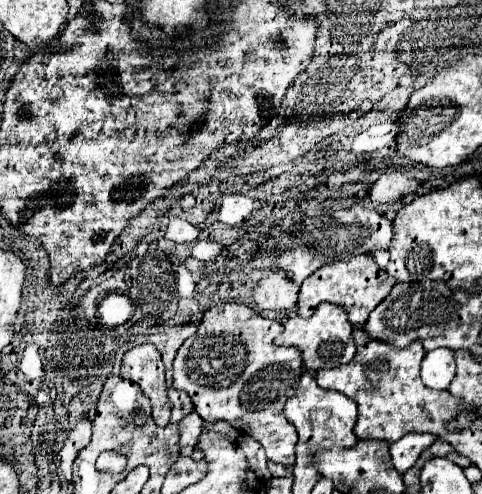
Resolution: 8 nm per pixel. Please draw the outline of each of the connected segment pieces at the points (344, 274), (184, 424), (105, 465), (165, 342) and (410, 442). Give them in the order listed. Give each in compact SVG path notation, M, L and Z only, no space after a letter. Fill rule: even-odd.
M368 254L352 256L348 262L326 264L302 282L302 288L298 294L298 314L302 318L308 318L308 316L312 316L312 312L318 304L332 302L332 304L342 306L348 312L348 320L354 326L362 326L366 322L368 314L388 296L388 292L392 290L394 284L396 284L396 280L392 280L384 270L380 270L374 264L372 256L368 256Z
M192 410L188 416L184 416L180 420L180 454L182 456L190 456L196 442L198 442L198 436L202 434L202 418L198 416L196 410Z
M104 452L100 454L100 458L96 461L96 467L100 472L108 472L108 474L118 474L126 468L126 456L118 454L118 452Z
M178 324L178 326L170 326L168 332L160 332L160 334L152 334L146 338L140 338L142 342L152 342L156 344L156 348L160 350L160 354L166 354L166 362L172 364L178 348L182 346L182 342L186 338L190 338L196 332L196 324Z
M410 432L404 438L396 440L390 444L390 456L392 456L392 464L394 468L398 468L398 472L406 472L408 468L412 468L418 460L418 456L430 448L430 444L436 440L438 436L432 434L422 434L422 432Z

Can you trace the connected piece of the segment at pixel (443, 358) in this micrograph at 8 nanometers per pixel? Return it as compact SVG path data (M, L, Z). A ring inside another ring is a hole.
M432 350L422 360L422 380L428 388L446 390L456 374L454 352L452 350Z

